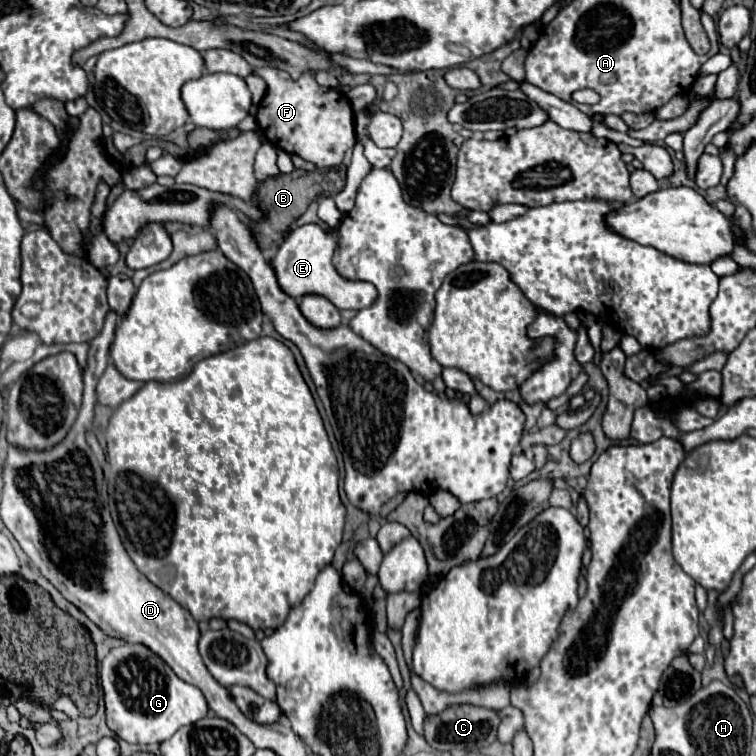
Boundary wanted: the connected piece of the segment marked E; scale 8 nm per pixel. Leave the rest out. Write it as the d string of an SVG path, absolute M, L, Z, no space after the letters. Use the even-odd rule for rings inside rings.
M303 224L291 228L285 234L275 256L269 260L271 268L275 270L279 288L291 298L303 298L309 294L323 296L339 310L343 308L361 310L365 306L371 306L373 298L377 298L377 290L373 290L373 284L369 282L349 282L341 278L331 264L335 248L337 248L337 234L327 228L321 228L317 224Z

